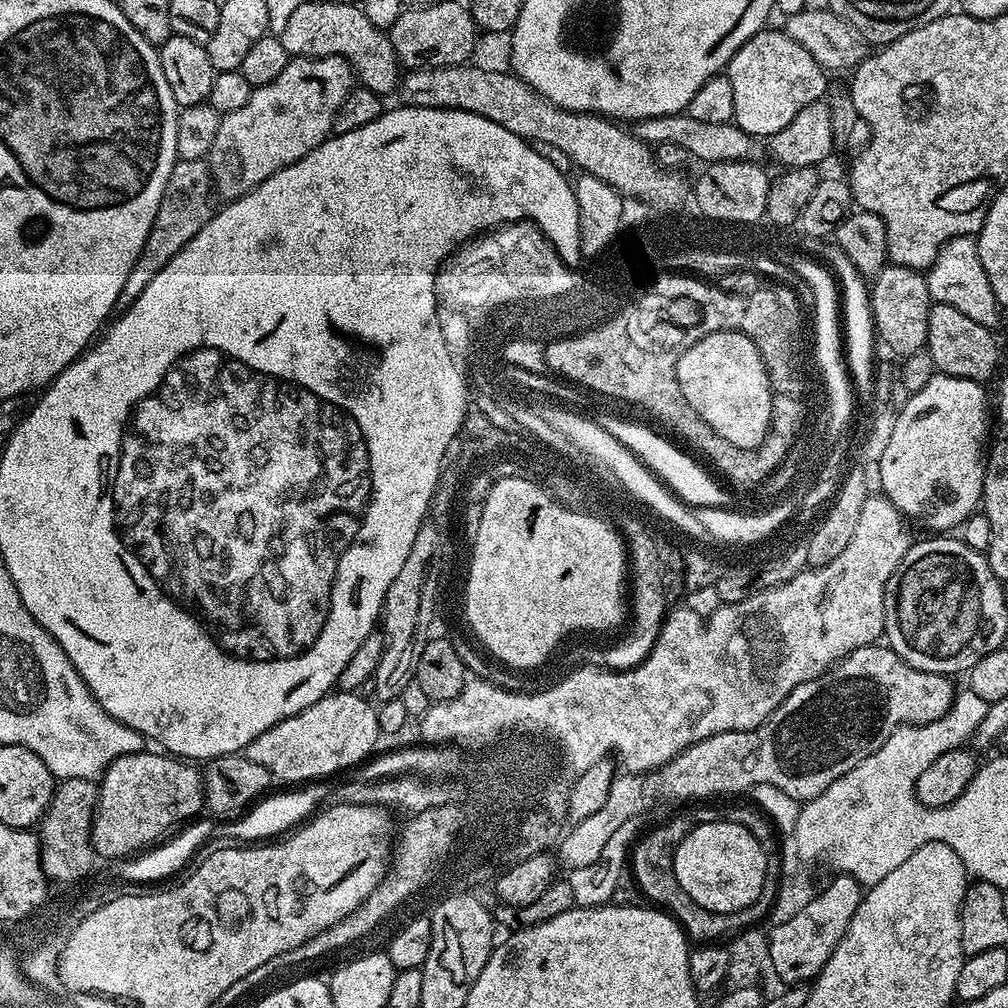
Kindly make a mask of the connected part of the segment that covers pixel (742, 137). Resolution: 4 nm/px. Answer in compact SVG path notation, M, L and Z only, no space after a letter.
M687 114L675 116L655 116L645 120L635 121L630 131L633 136L649 146L659 146L664 143L674 143L687 150L689 157L704 160L705 165L718 162L734 162L735 160L763 161L766 148L757 137L751 136L742 130L735 122L723 124L722 122L698 122L698 118L690 118Z

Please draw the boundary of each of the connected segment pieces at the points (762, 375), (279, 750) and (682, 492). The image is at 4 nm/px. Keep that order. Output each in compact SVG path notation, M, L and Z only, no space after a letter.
M715 332L702 338L690 350L682 354L676 367L676 381L686 394L686 402L694 406L694 410L714 429L726 442L734 442L734 446L756 448L764 439L771 426L771 384L768 381L769 372L756 343L743 332Z
M333 691L314 702L314 706L264 731L247 745L244 754L251 761L266 766L277 781L316 782L343 768L355 769L377 751L376 739L382 736L377 709L370 705L356 692Z
M616 416L611 422L608 422L608 432L617 438L623 446L635 453L640 461L658 476L682 502L687 504L700 502L699 504L705 505L711 503L715 503L717 506L723 505L724 494L711 476L692 460L694 458L687 451L682 452L677 443L668 439L665 435L661 435L653 427L628 422Z

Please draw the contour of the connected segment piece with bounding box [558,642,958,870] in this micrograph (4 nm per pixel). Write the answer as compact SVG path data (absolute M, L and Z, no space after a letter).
M883 643L867 644L858 650L854 650L850 655L844 657L838 664L832 665L827 672L823 672L820 676L816 676L810 682L802 682L791 694L785 698L778 707L768 716L768 719L760 724L757 728L748 728L744 732L723 732L722 734L714 734L710 738L706 738L702 742L692 744L684 752L680 752L670 761L669 764L663 764L662 767L653 771L640 774L622 774L617 775L609 793L606 797L605 805L602 806L596 814L591 814L590 818L578 822L578 826L566 836L565 841L558 845L558 860L559 863L565 864L565 869L571 870L574 868L585 868L594 862L598 862L598 858L602 854L602 850L606 850L606 842L610 842L610 838L614 835L614 830L618 830L618 826L627 824L633 821L636 817L643 814L656 799L660 800L688 800L692 802L700 802L703 796L724 796L727 792L744 792L747 793L753 788L757 788L759 784L773 784L778 786L778 790L782 790L782 794L790 794L790 798L794 798L797 802L807 802L812 800L818 794L822 794L832 785L835 780L842 778L850 770L854 770L854 766L858 766L866 757L874 754L895 731L899 730L901 725L919 725L934 722L936 719L942 719L944 715L952 708L953 700L956 699L958 693L957 686L951 684L947 675L939 672L923 672L917 668L911 668L899 654L893 649L885 646Z

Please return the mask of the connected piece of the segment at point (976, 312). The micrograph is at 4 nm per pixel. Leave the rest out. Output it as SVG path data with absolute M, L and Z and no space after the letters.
M959 236L946 242L932 267L927 269L926 279L928 295L935 303L954 306L954 310L966 314L966 318L974 318L974 322L987 328L997 327L1002 309L990 286L990 278L986 278L986 270L982 266L982 258L978 254L978 246L973 237Z

